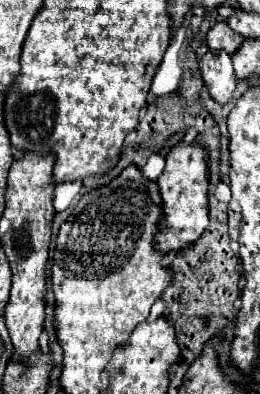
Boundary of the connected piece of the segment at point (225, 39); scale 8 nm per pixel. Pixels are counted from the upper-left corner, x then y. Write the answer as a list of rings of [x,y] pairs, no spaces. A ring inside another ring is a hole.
[[[218,21],[210,31],[208,31],[208,47],[210,49],[224,49],[228,53],[234,53],[238,47],[240,47],[240,41],[244,37],[240,37],[240,33],[228,29],[228,23],[226,21]]]

